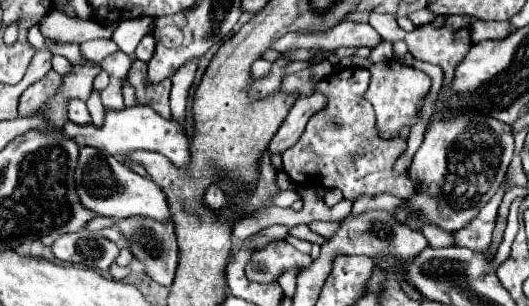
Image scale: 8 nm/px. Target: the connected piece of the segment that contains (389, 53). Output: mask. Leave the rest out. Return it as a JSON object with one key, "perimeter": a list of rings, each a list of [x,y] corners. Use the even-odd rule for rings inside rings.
{"perimeter":[[[387,40],[379,42],[379,44],[373,48],[373,52],[371,52],[369,58],[371,58],[373,62],[385,62],[385,60],[391,60],[391,58],[393,58],[393,42],[387,42]]]}

